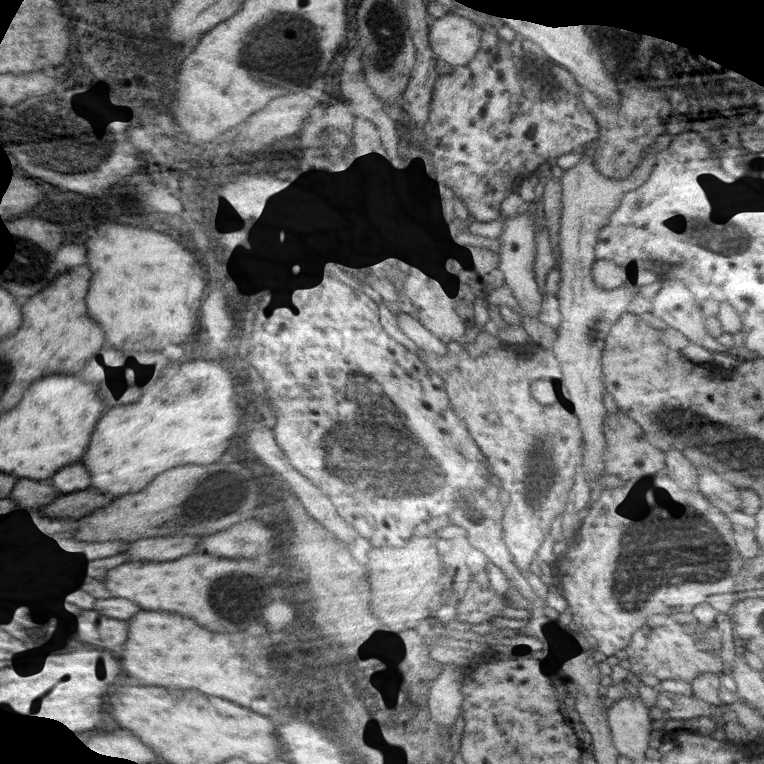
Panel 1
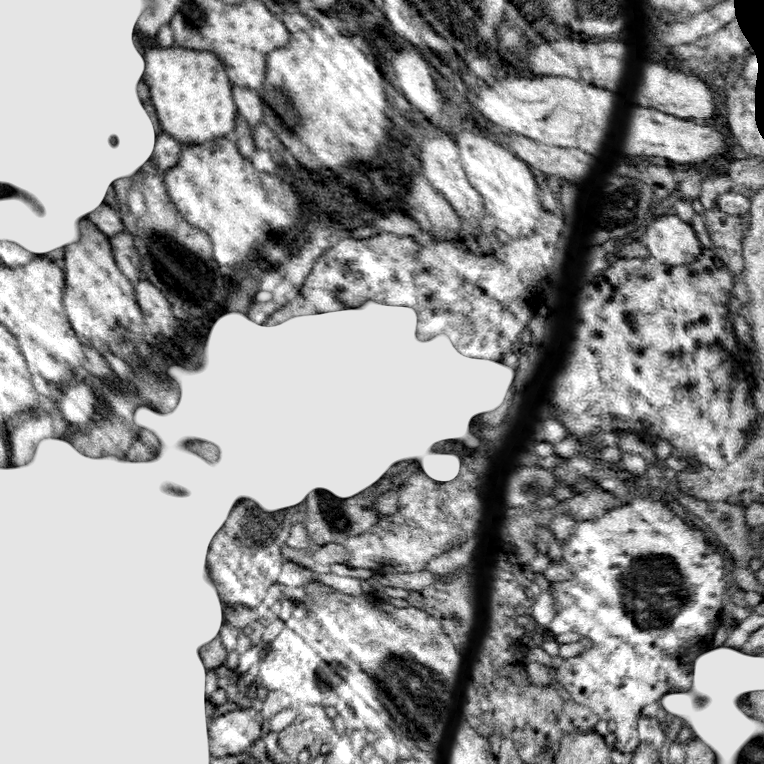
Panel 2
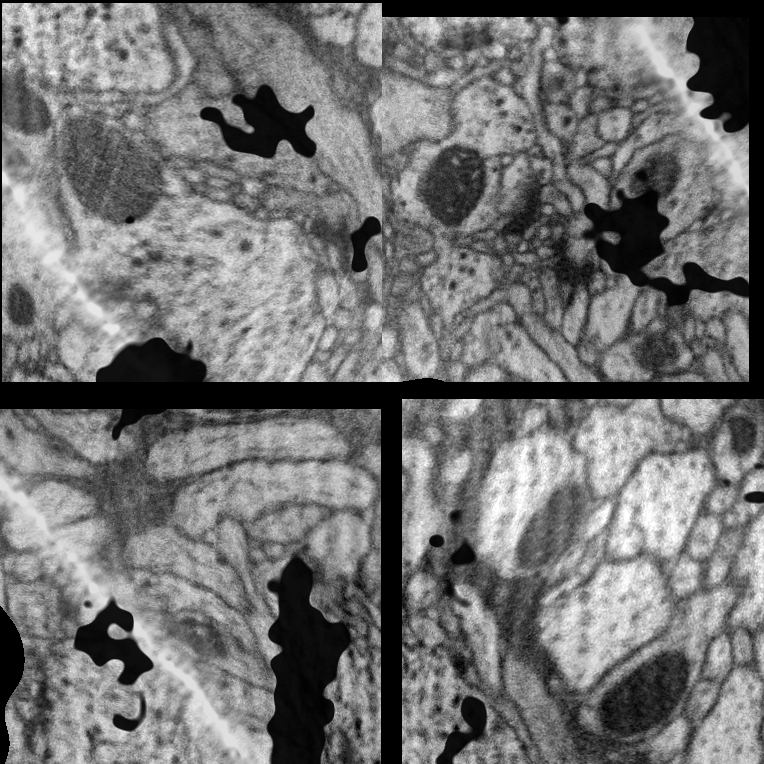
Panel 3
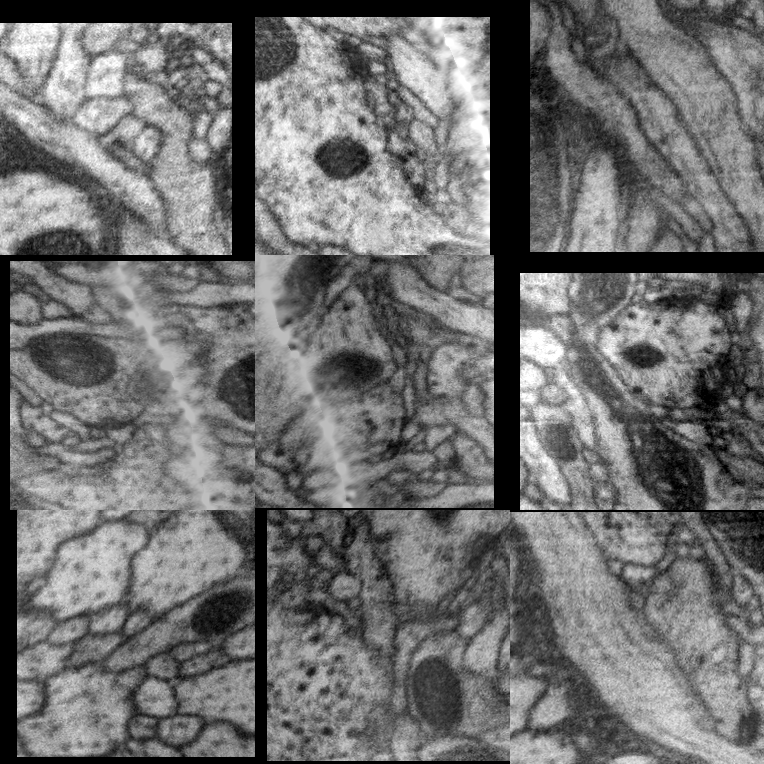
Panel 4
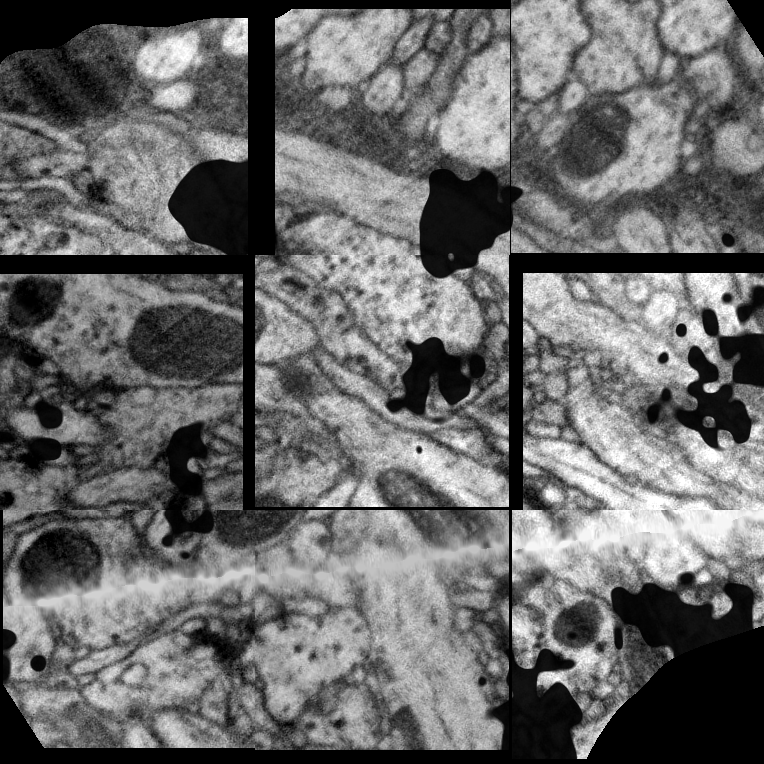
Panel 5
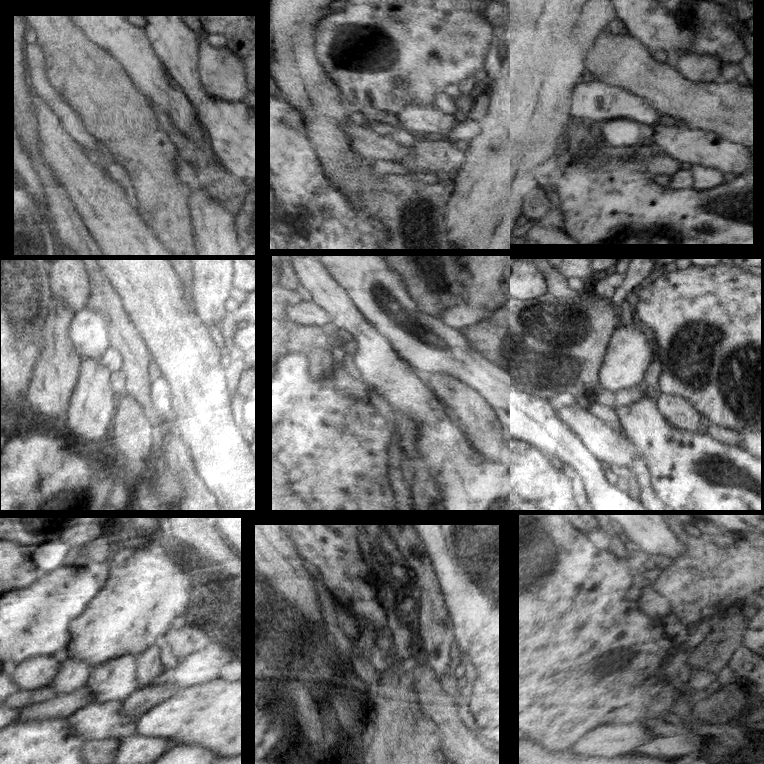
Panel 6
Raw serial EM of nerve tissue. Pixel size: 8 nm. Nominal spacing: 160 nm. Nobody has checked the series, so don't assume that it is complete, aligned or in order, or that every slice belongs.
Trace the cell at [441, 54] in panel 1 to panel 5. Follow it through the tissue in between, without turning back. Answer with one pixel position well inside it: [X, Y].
[669, 564]

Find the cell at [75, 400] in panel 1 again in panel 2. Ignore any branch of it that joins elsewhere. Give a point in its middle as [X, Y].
[193, 100]

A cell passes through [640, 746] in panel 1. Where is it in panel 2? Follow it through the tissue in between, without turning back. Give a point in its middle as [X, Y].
[235, 733]

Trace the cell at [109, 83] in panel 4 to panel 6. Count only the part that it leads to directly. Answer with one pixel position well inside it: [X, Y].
[90, 335]

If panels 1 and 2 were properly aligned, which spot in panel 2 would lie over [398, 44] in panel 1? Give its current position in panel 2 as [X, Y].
[637, 213]

